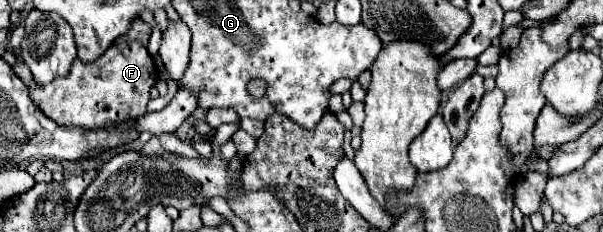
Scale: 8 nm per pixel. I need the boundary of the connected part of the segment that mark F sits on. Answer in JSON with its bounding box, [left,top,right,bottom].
[29,19,159,159]

